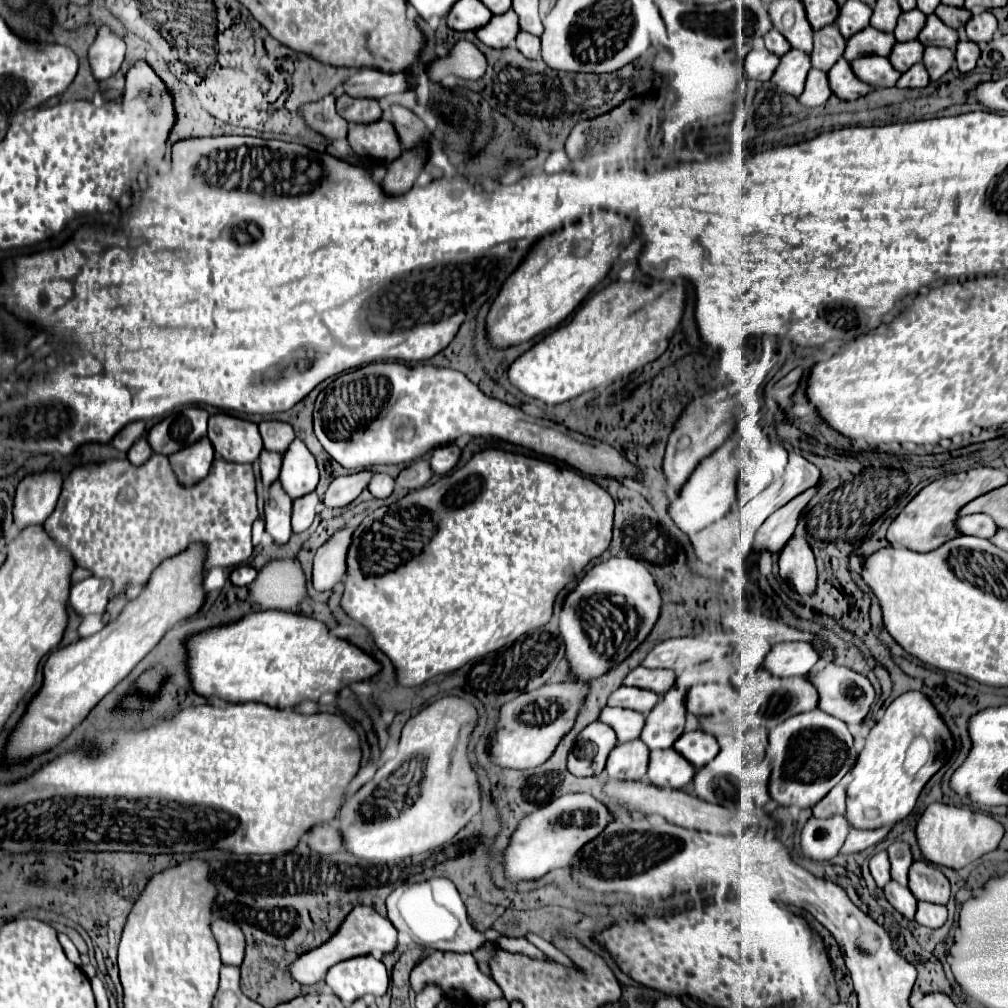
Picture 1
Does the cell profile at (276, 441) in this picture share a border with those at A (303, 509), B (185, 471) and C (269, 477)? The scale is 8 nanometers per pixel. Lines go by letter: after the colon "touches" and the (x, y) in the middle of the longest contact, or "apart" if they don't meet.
A: apart
B: apart
C: touches (272, 451)

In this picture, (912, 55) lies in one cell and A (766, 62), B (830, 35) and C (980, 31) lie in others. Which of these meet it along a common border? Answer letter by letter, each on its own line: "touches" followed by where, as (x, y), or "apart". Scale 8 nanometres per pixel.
A: apart
B: apart
C: apart

